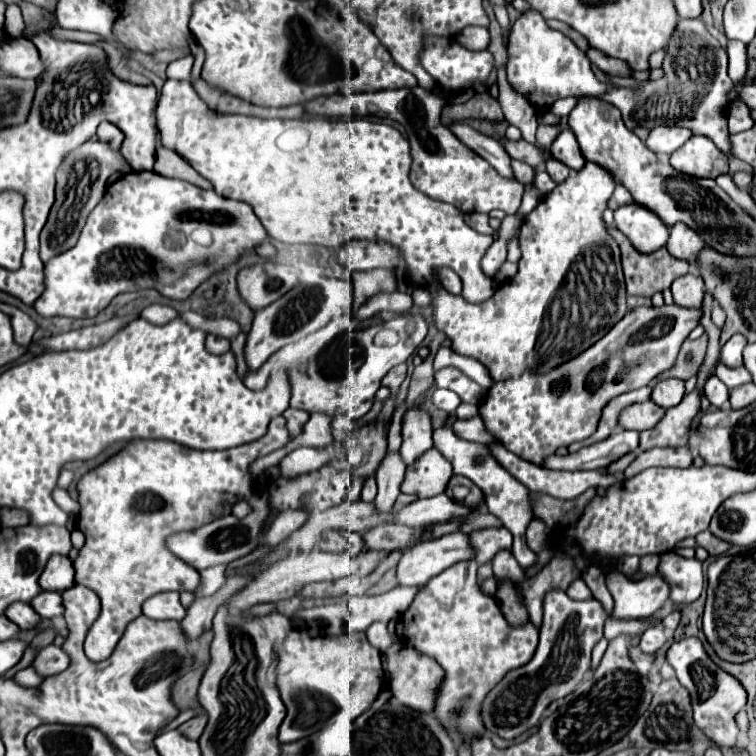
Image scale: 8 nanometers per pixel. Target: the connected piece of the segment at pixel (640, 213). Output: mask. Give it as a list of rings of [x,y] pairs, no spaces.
[[[637,202],[615,210],[615,224],[631,244],[645,254],[665,246],[669,238],[669,228],[663,226],[663,220],[657,214],[651,214],[645,206],[637,206]]]

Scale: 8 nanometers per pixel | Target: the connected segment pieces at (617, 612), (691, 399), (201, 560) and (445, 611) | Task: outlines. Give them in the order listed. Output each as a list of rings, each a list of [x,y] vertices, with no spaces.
[[[613,570],[607,574],[607,588],[615,600],[613,620],[635,620],[655,614],[669,596],[669,586],[661,576],[647,576],[643,580],[631,580],[625,574]]]
[[[695,388],[681,400],[679,406],[669,408],[655,428],[641,432],[639,452],[651,450],[655,446],[687,446],[691,422],[699,414],[703,396],[703,388]]]
[[[257,490],[251,498],[249,504],[253,508],[253,512],[249,516],[245,516],[243,520],[237,520],[235,516],[225,516],[225,518],[217,518],[209,524],[203,524],[199,530],[191,530],[191,532],[175,532],[171,534],[165,544],[167,548],[181,558],[183,562],[191,564],[195,570],[205,570],[209,566],[215,564],[225,564],[231,560],[237,560],[241,556],[247,556],[249,552],[255,550],[255,546],[259,544],[261,538],[261,524],[269,512],[269,504],[267,504],[267,492],[265,490]]]
[[[505,526],[483,528],[471,532],[469,542],[475,550],[475,558],[457,562],[431,578],[401,616],[403,640],[421,654],[435,658],[445,670],[439,692],[451,692],[451,702],[435,702],[433,714],[459,744],[471,744],[475,738],[489,736],[481,720],[483,698],[487,698],[491,688],[499,684],[509,670],[533,658],[539,641],[539,630],[533,630],[531,622],[529,626],[510,626],[495,598],[481,594],[477,584],[477,568],[491,562],[495,552],[509,550],[513,534]]]

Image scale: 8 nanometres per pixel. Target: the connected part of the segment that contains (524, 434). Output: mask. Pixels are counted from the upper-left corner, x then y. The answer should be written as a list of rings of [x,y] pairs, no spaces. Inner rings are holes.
[[[681,306],[633,308],[599,342],[595,342],[583,354],[551,368],[547,374],[525,372],[509,380],[493,382],[493,386],[487,390],[485,402],[479,404],[479,416],[483,418],[487,432],[495,436],[509,452],[517,454],[519,458],[527,462],[543,466],[543,462],[551,454],[555,454],[557,448],[561,446],[567,448],[573,442],[581,442],[589,438],[599,426],[603,406],[607,406],[611,398],[617,398],[619,394],[627,390],[647,386],[651,384],[651,380],[671,370],[677,362],[681,344],[687,340],[689,332],[699,324],[699,318],[701,318],[701,310],[691,310],[691,308],[681,308]]]

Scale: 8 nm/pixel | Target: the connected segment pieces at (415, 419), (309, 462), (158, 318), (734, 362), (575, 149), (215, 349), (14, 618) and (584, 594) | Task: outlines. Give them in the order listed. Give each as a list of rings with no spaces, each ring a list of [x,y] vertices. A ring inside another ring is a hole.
[[[411,410],[409,414],[405,414],[403,418],[403,444],[401,444],[401,458],[405,462],[405,466],[411,466],[411,462],[415,462],[415,458],[423,456],[431,446],[431,418],[427,416],[427,412],[423,410]]]
[[[295,448],[293,452],[289,452],[279,468],[281,468],[281,476],[285,478],[295,478],[313,470],[319,470],[323,464],[327,464],[333,458],[333,450],[331,448]]]
[[[163,304],[151,306],[151,322],[155,322],[155,324],[165,324],[165,322],[173,320],[175,316],[177,316],[177,312],[171,306],[163,306]]]
[[[735,334],[721,350],[721,362],[729,368],[735,366],[743,366],[743,348],[747,344],[747,338],[743,338],[743,334]]]
[[[561,130],[559,136],[555,138],[555,142],[551,144],[553,158],[561,160],[565,166],[569,166],[571,170],[581,170],[585,164],[585,158],[581,154],[581,148],[575,140],[575,134],[571,130]]]
[[[209,334],[209,336],[207,336],[205,346],[207,346],[207,350],[209,350],[211,354],[227,354],[227,352],[231,350],[229,340],[219,338],[219,336],[213,336],[213,334]]]
[[[15,602],[7,608],[7,618],[11,622],[15,622],[21,630],[31,630],[39,624],[41,616],[33,610],[31,604],[23,604],[23,602]]]
[[[577,578],[577,580],[573,580],[571,586],[567,588],[567,596],[573,598],[573,600],[586,600],[592,598],[592,593],[583,578]]]

